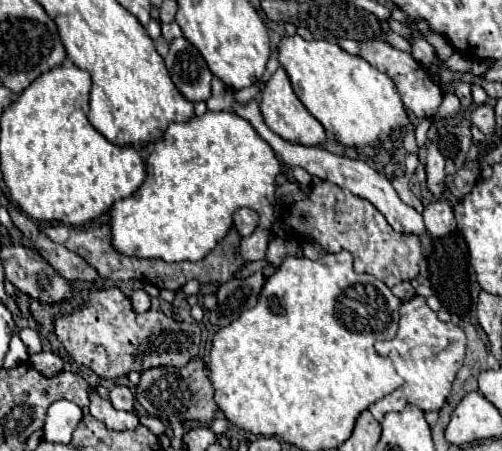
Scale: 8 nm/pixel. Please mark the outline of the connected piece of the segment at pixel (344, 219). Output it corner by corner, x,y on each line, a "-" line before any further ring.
330,181
314,183
308,193
310,195
306,199
294,201
288,209
284,207
282,221
288,233
308,239
314,237
314,241
328,253
338,253
342,249
350,251
354,255
356,273
370,273
388,287
402,281
412,281
418,275
418,263
422,259
418,235
396,233
372,203
352,195
348,189
340,189

